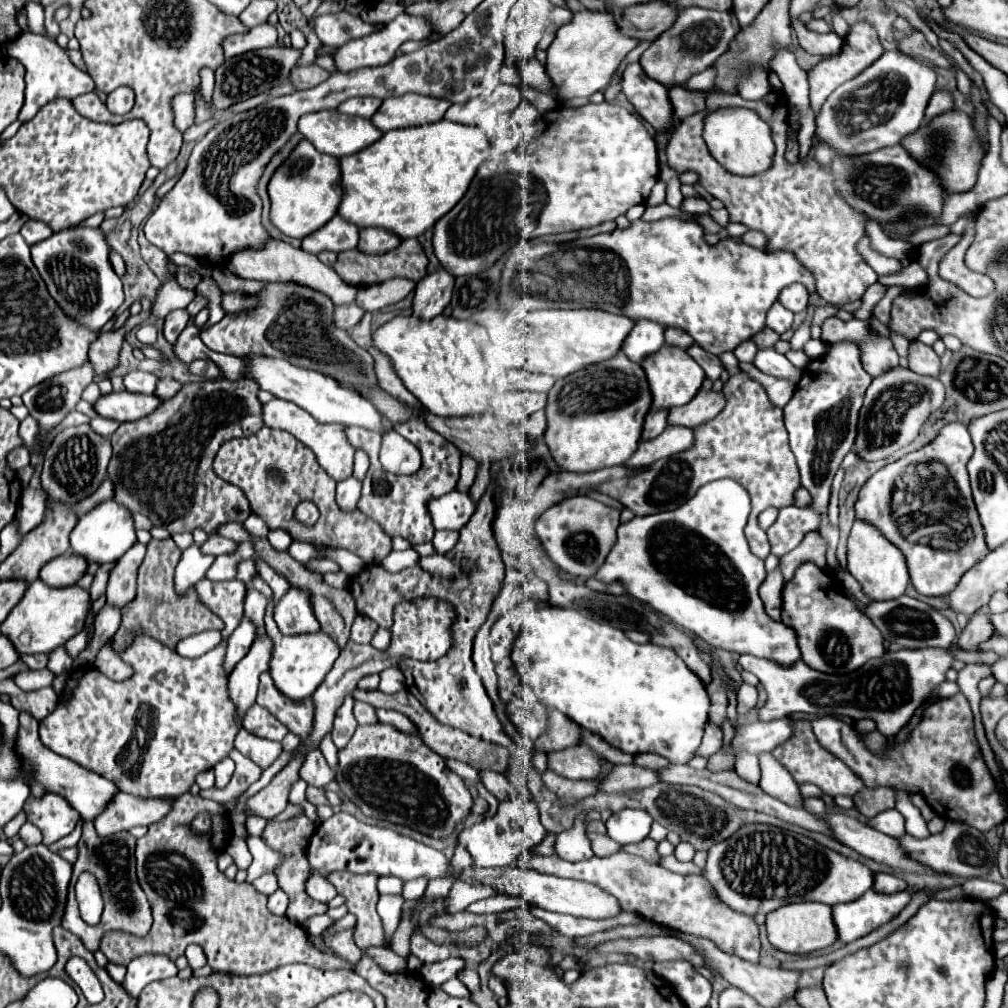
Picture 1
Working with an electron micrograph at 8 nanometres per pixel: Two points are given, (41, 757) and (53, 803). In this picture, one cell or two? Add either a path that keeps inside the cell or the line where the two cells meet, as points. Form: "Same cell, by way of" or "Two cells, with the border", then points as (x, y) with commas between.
Two cells, with the border (30, 795), (42, 796), (46, 791), (59, 793), (70, 801), (71, 806), (76, 811), (79, 811), (82, 817)

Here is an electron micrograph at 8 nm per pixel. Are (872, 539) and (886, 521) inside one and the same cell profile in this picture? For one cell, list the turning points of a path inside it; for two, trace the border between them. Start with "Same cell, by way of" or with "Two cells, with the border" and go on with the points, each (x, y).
Two cells, with the border (856, 520), (878, 528), (879, 532), (891, 544), (899, 548), (906, 560), (911, 584)

